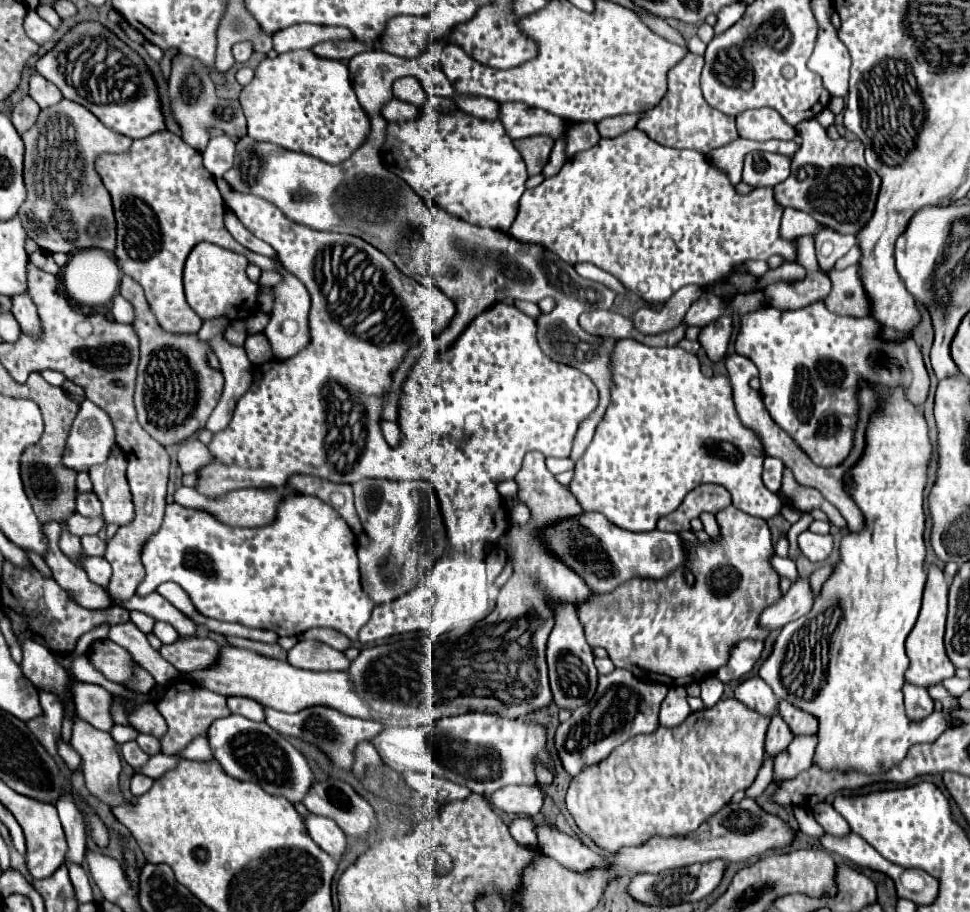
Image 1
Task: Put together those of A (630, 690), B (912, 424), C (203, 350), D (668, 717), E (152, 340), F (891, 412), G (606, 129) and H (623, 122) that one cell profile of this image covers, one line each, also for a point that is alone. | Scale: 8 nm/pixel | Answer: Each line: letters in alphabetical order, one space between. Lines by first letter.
A
B F
C E
D
G H

